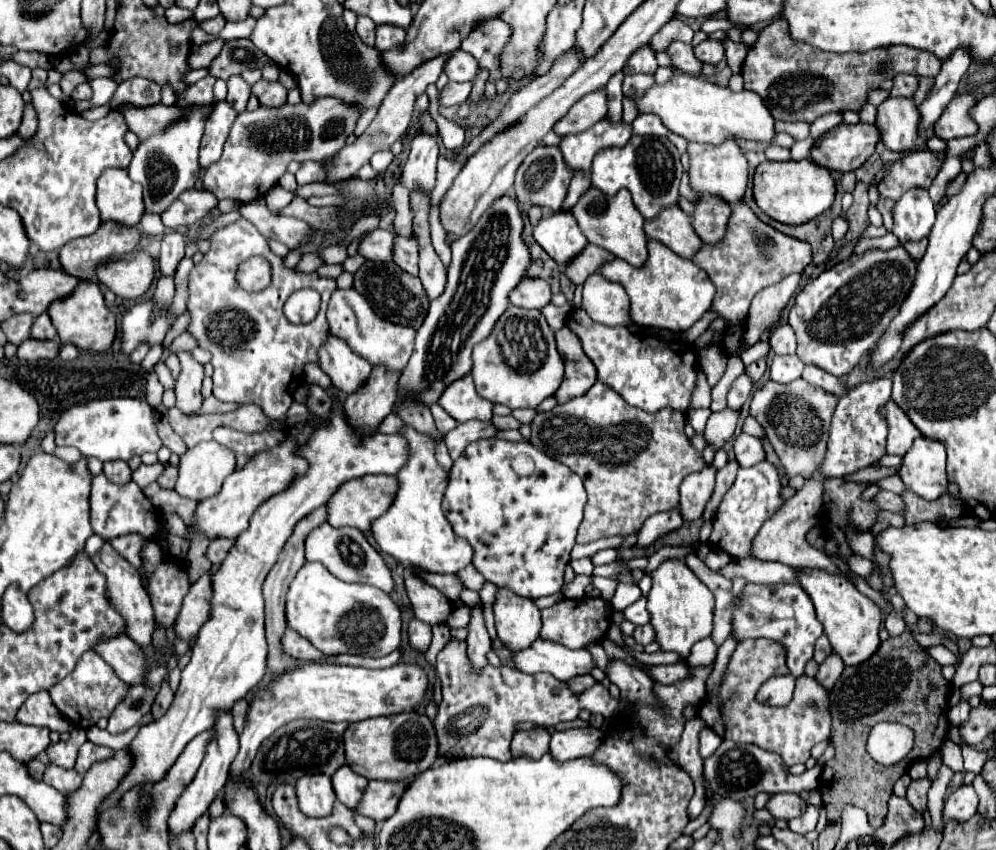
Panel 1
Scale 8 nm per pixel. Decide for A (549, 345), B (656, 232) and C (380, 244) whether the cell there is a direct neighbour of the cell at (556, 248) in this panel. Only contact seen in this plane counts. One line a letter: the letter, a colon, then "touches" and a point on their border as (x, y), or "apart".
A: apart
B: apart
C: apart

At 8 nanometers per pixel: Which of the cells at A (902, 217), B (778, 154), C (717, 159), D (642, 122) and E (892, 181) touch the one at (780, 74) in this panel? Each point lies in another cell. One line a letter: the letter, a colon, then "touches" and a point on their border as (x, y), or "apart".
A: apart
B: apart
C: apart
D: apart
E: apart

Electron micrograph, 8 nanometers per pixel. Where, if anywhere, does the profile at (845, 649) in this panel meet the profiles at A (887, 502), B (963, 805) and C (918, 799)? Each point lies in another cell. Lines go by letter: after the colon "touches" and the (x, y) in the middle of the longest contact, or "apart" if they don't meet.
A: apart
B: apart
C: apart

